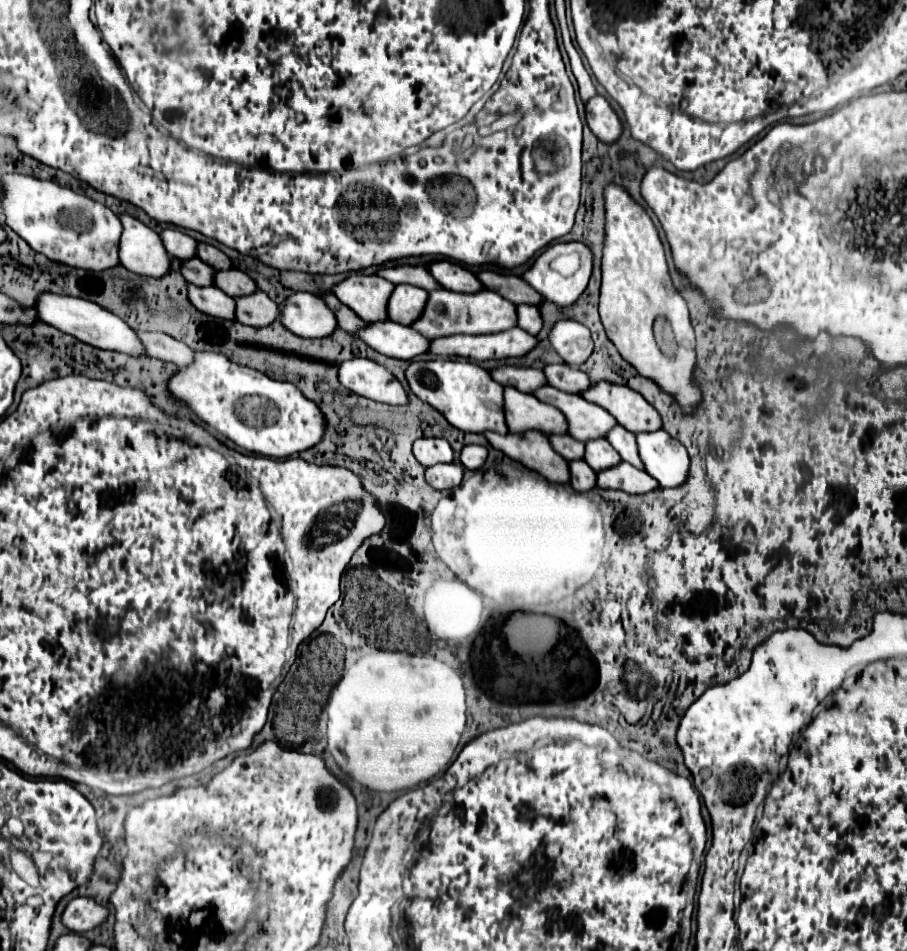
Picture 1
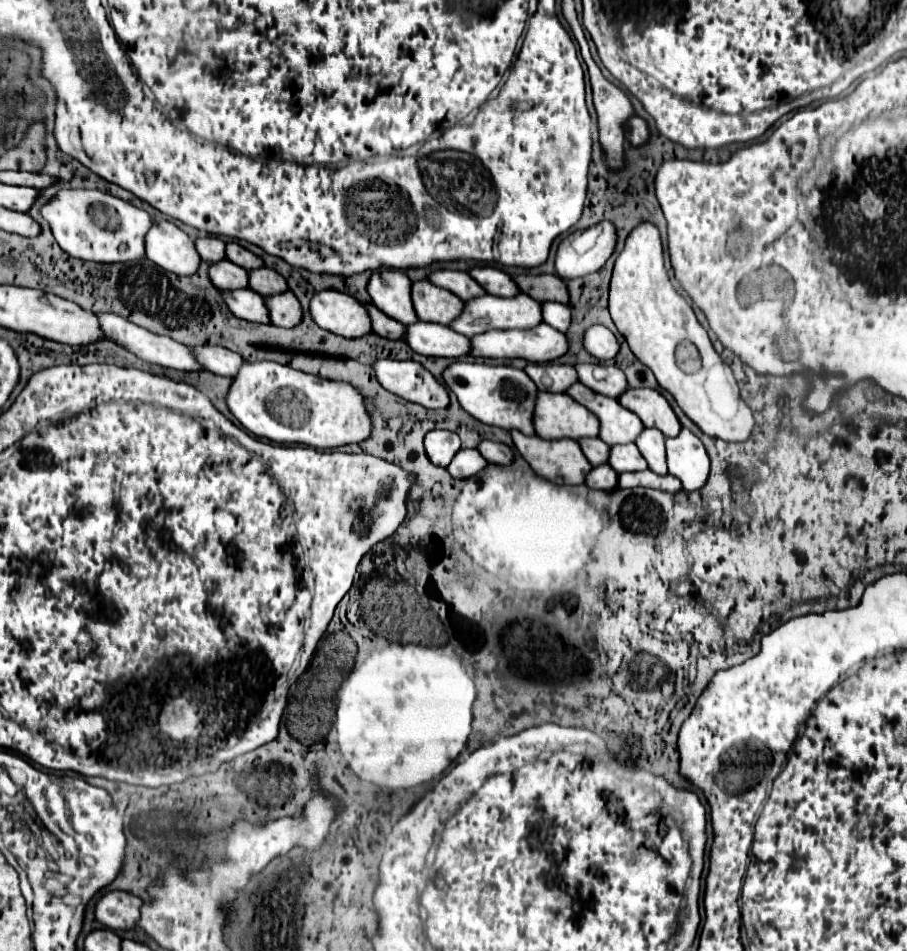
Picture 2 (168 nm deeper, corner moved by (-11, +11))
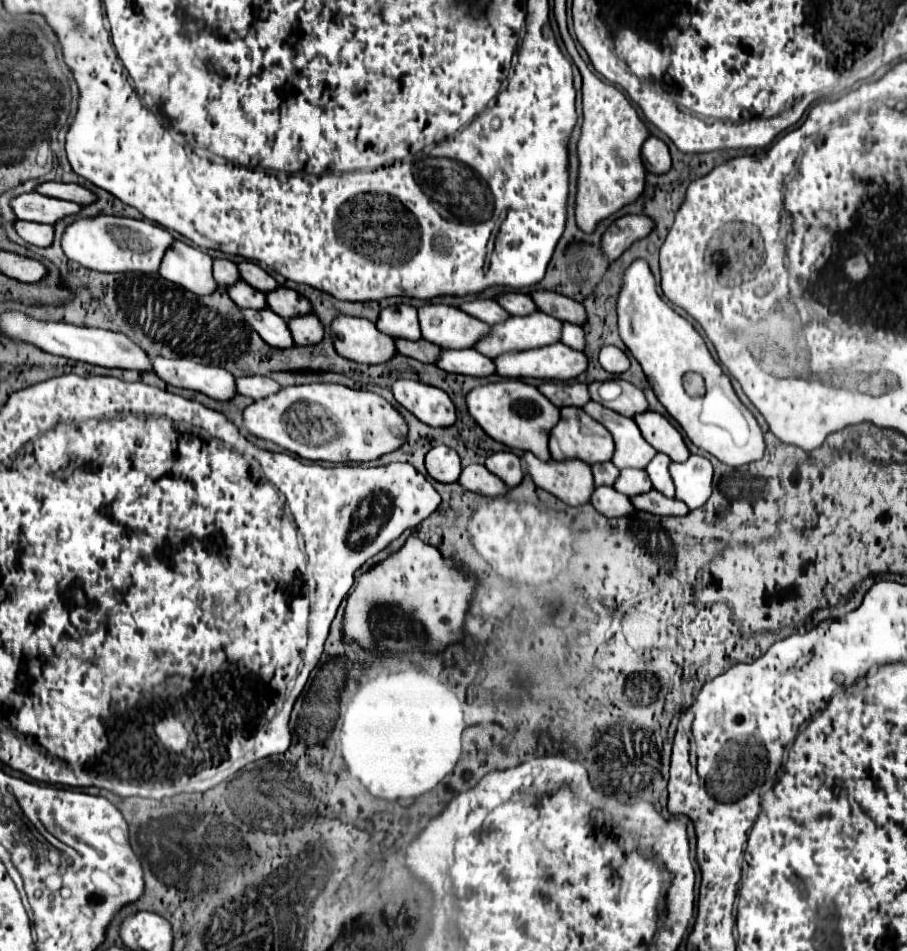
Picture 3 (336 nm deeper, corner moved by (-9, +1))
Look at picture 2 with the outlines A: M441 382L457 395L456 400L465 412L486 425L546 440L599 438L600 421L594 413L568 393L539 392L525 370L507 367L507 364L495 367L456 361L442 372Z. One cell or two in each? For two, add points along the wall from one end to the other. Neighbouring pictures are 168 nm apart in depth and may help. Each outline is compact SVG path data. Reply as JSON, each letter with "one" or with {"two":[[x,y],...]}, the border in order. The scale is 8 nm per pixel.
{"A":{"two":[[539,392],[535,398],[532,410],[532,423],[536,435]]}}

